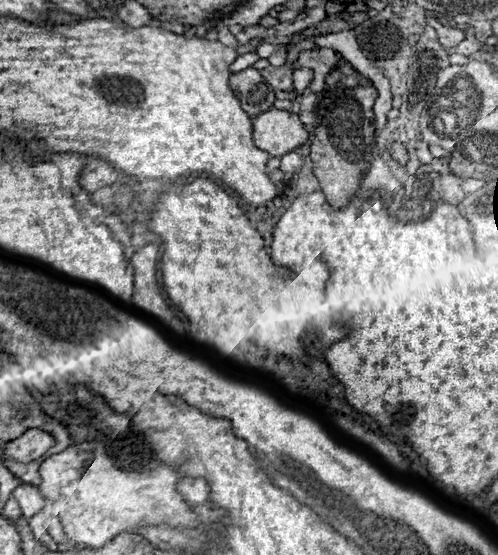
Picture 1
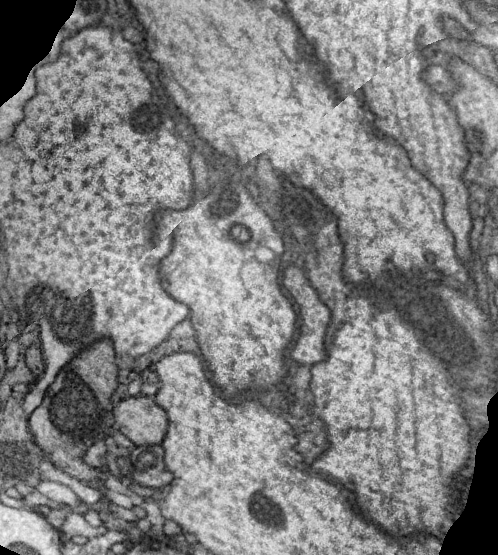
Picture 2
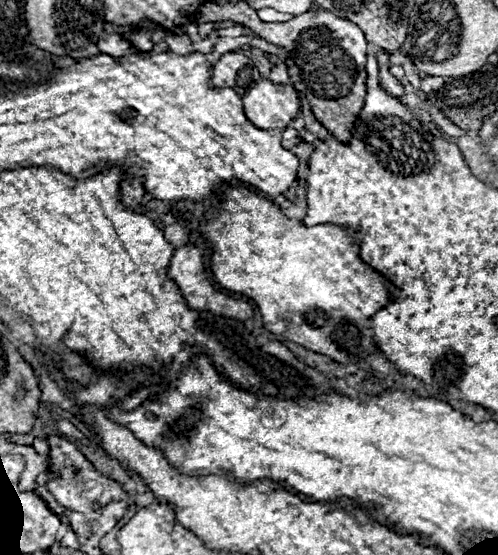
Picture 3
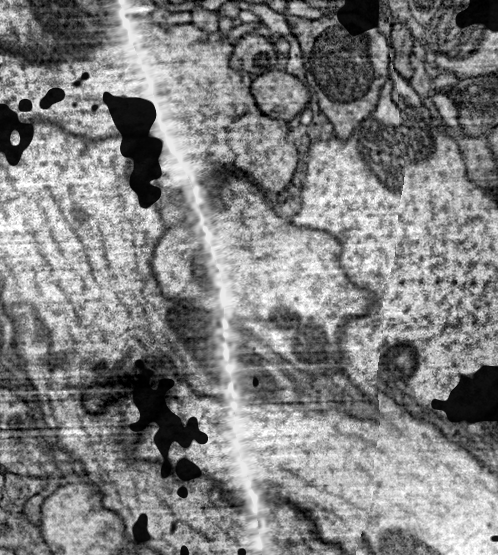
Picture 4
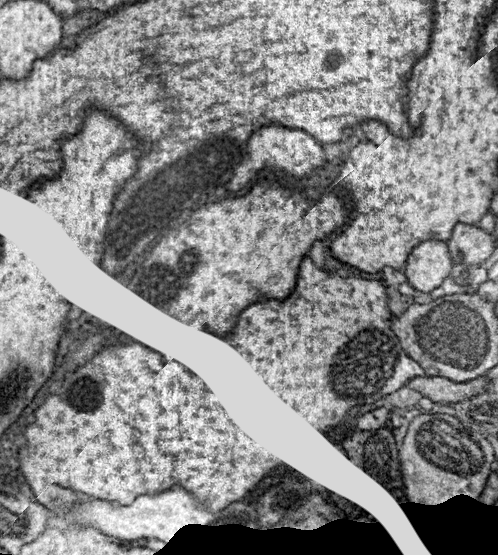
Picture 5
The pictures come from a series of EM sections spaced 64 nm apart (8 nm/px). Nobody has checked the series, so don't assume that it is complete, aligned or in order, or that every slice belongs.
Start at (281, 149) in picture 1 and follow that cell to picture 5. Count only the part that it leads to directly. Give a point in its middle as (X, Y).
(429, 264)

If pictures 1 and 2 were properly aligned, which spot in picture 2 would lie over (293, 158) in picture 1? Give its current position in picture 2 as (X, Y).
(133, 388)

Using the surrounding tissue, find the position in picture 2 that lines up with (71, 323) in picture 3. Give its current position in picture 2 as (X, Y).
(435, 377)

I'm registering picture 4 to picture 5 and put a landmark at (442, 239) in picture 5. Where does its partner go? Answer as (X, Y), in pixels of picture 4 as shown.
(246, 79)

